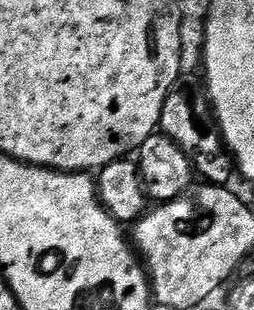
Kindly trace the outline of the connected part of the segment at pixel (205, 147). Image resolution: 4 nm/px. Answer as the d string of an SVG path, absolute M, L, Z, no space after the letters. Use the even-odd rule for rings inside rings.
M176 84L169 92L169 96L165 96L165 108L161 108L161 120L159 121L159 130L169 140L173 140L177 144L177 148L181 148L181 152L185 152L185 156L191 162L191 169L196 175L203 177L204 183L212 186L227 186L231 177L236 177L237 167L231 153L228 152L227 146L223 142L223 137L219 134L219 125L215 122L215 113L211 111L211 101L207 98L207 91L202 85L199 86L183 86L184 84Z

